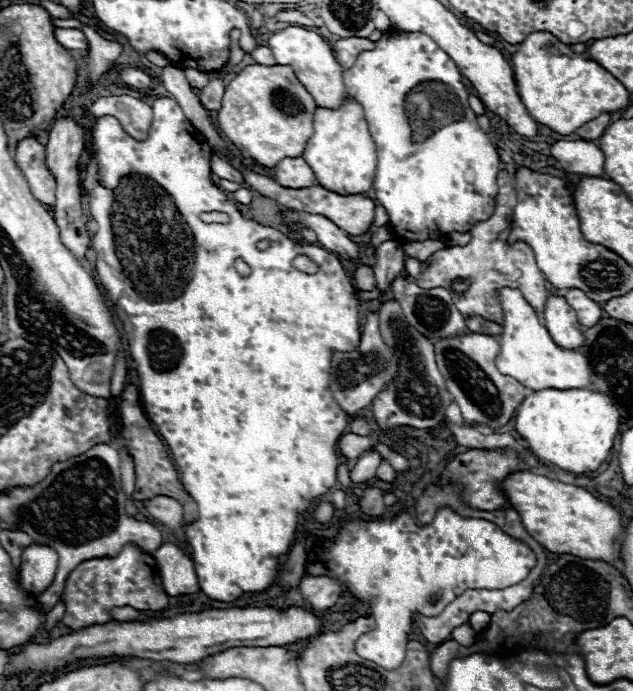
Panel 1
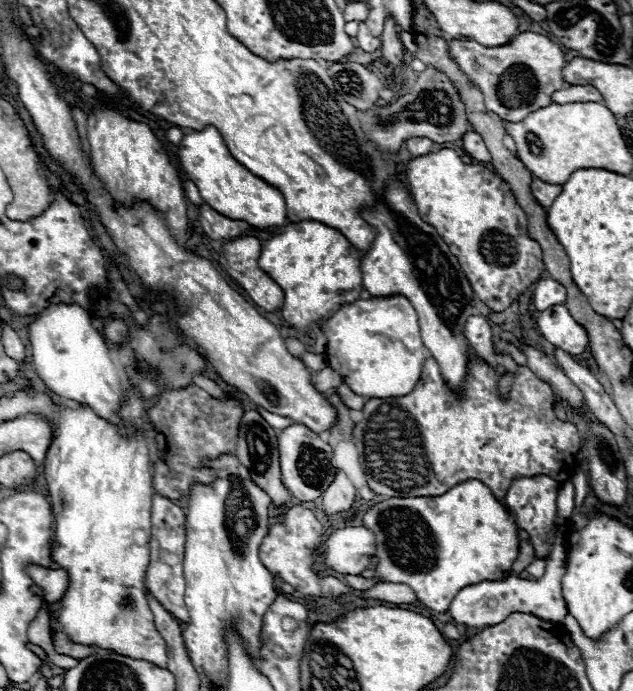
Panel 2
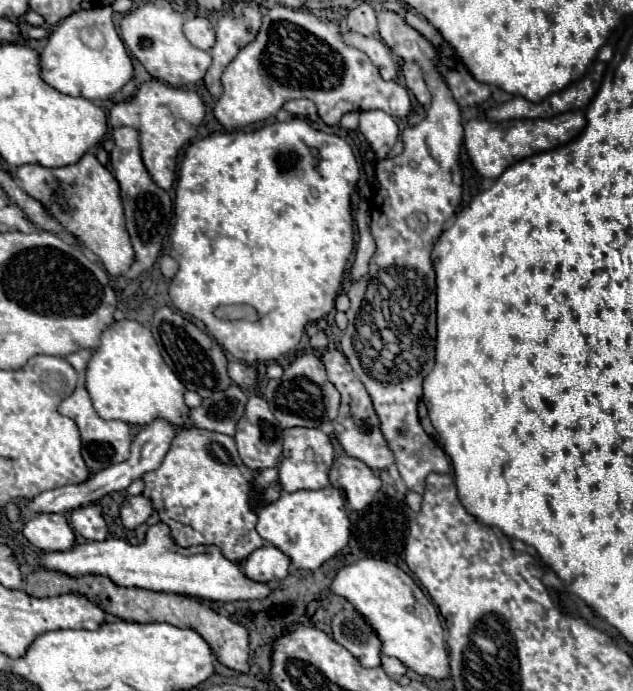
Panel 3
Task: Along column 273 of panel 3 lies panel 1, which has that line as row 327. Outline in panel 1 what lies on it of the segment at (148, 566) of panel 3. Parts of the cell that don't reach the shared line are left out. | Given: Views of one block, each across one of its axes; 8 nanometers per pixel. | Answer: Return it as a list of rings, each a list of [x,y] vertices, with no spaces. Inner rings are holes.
[[[570,288],[570,290],[564,292],[564,298],[568,300],[570,308],[576,310],[578,320],[580,320],[582,326],[592,328],[592,326],[596,326],[596,324],[600,322],[600,318],[602,318],[602,308],[600,308],[594,300],[590,300],[582,290]]]

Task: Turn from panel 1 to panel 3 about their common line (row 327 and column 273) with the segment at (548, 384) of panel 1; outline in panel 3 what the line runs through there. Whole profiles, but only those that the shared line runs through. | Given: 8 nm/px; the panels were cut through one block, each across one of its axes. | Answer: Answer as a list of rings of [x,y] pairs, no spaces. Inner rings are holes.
[[[334,486],[322,490],[282,492],[276,502],[258,510],[256,530],[264,540],[288,554],[296,568],[316,570],[348,544],[350,520],[344,494]]]

